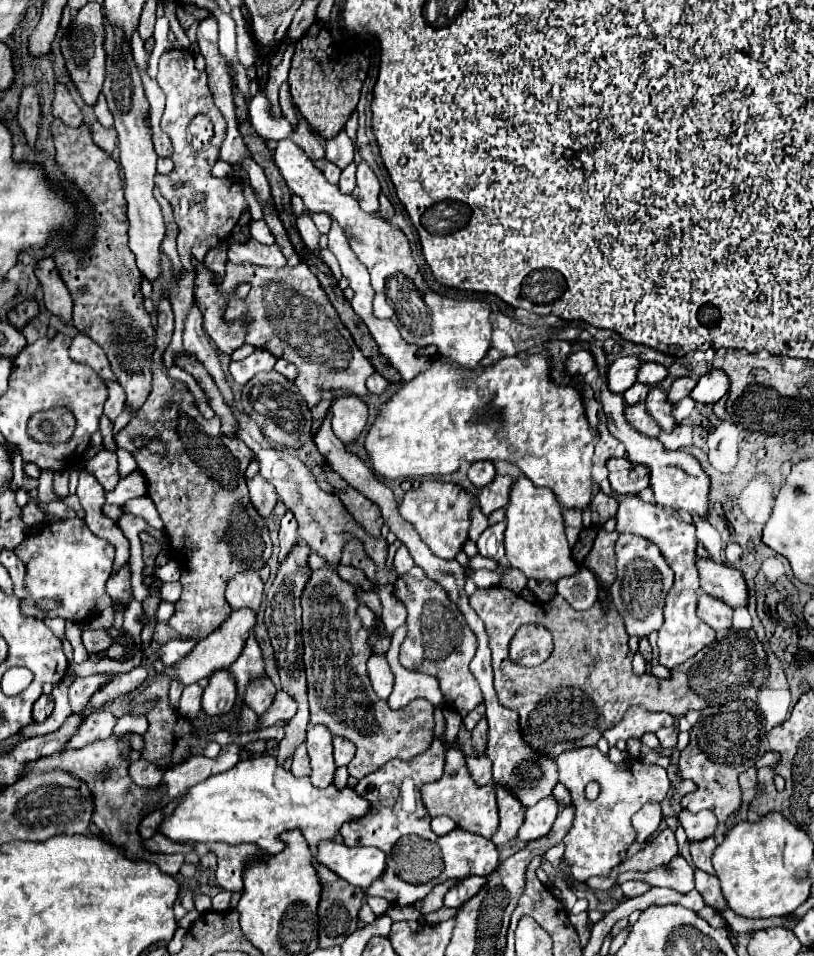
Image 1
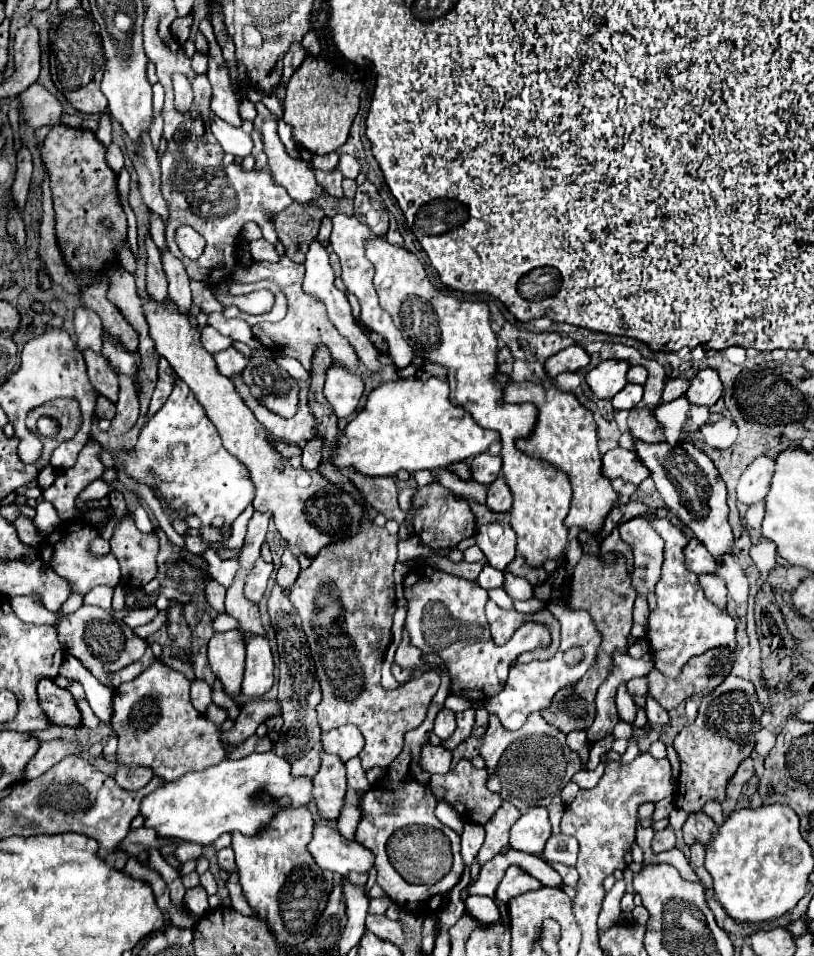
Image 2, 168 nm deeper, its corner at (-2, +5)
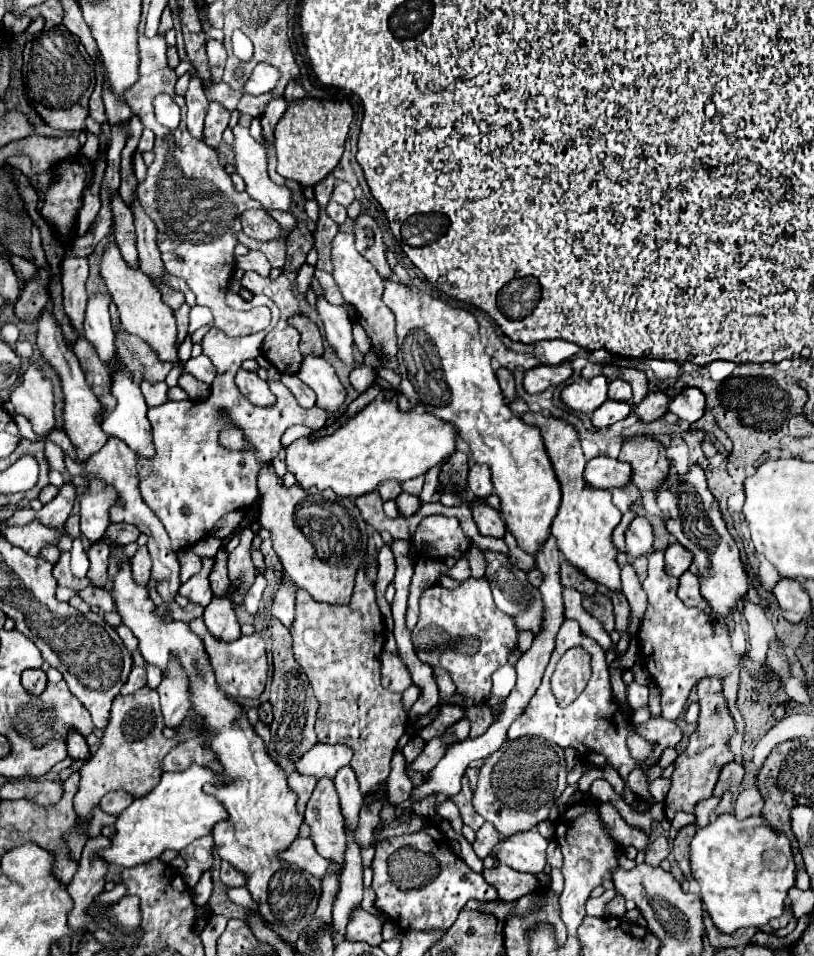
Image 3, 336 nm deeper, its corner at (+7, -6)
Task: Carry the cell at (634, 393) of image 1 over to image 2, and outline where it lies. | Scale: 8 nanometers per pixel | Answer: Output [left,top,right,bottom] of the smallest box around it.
[613,383,643,409]

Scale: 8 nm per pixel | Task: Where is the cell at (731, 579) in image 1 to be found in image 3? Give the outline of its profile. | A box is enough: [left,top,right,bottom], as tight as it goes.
[664,542,692,578]

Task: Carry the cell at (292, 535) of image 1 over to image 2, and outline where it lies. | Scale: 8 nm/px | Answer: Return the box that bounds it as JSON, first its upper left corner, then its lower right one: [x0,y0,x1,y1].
[277,545,299,593]

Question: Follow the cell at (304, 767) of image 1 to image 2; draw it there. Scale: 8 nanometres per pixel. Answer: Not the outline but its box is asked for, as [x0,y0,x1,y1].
[291,749,319,777]

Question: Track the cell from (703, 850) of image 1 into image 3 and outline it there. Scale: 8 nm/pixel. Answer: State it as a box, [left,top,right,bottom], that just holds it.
[670,812,694,838]

